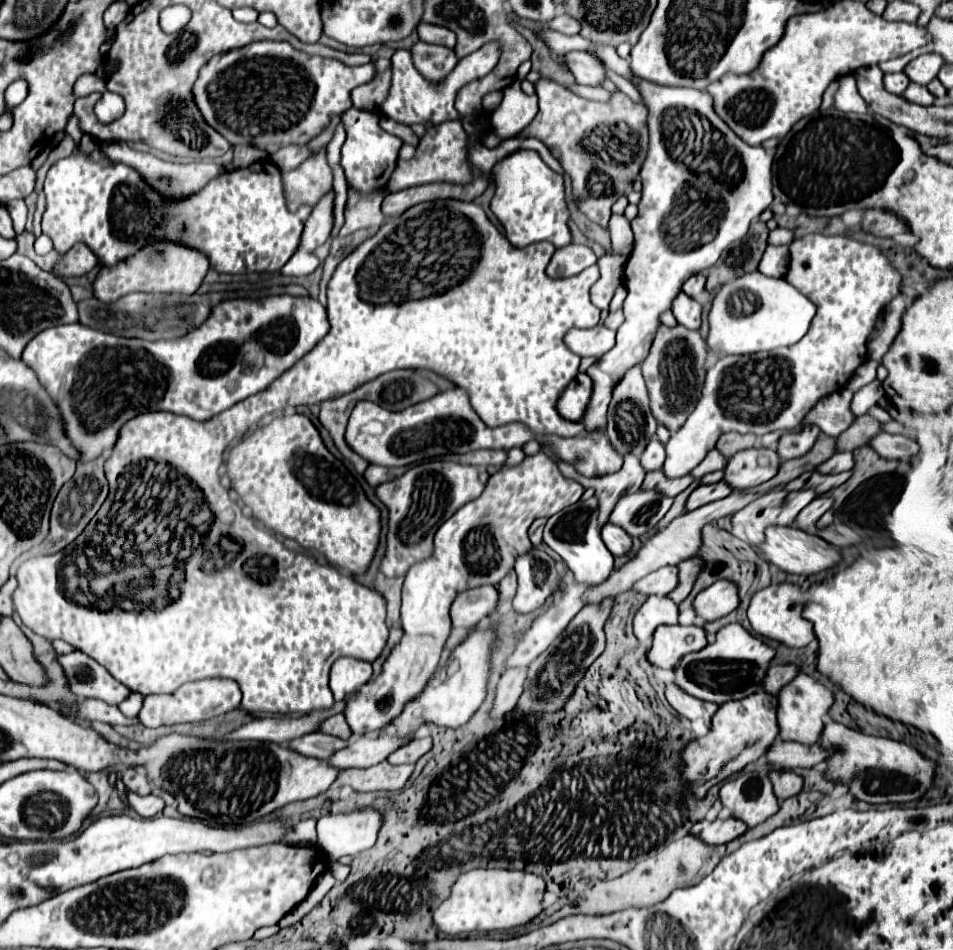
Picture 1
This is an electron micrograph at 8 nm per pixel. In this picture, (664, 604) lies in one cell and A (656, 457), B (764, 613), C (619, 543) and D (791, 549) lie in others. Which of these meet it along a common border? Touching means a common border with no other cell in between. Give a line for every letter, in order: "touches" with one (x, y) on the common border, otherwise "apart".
A: apart
B: apart
C: apart
D: apart

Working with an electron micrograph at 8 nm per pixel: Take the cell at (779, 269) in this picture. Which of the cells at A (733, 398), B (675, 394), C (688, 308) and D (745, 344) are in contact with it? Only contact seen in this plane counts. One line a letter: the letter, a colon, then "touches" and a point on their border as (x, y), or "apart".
A: touches (789, 261)
B: apart
C: apart
D: touches (770, 276)

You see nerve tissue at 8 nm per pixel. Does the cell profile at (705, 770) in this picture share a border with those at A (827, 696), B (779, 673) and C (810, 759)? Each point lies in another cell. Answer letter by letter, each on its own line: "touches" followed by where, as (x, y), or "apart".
A: touches (776, 716)
B: touches (768, 692)
C: touches (771, 745)

